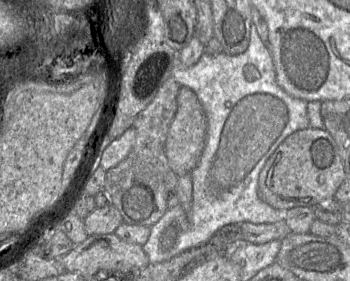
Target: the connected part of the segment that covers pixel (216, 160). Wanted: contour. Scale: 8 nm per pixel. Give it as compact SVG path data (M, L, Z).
M256 25L250 26L248 48L241 54L217 55L203 53L190 67L183 66L176 55L172 78L180 86L189 87L197 95L207 119L206 144L197 166L191 172L193 199L192 208L186 212L179 204L169 208L161 219L150 227L148 241L142 246L150 264L168 261L180 253L206 243L216 231L228 224L275 223L285 220L287 210L278 210L264 202L258 194L259 174L280 143L295 131L308 128L307 103L286 93L276 82L272 54L261 40Z

